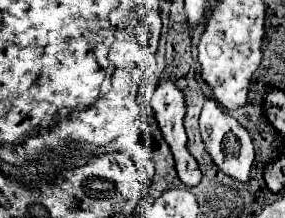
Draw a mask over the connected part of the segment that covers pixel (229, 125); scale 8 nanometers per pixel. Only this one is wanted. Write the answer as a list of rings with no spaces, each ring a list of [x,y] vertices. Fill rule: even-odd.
[[[207,101],[203,105],[199,125],[201,125],[201,137],[205,143],[205,149],[211,155],[213,163],[225,175],[229,175],[241,183],[249,183],[249,173],[251,173],[251,165],[253,165],[253,143],[251,143],[251,137],[245,131],[245,127],[241,127],[229,113],[221,111],[215,101]]]

